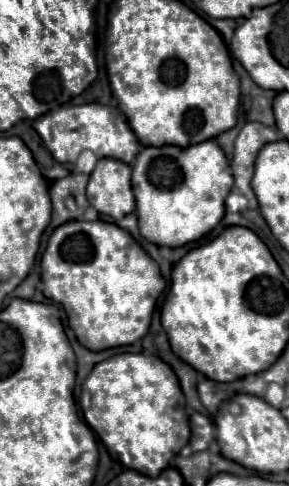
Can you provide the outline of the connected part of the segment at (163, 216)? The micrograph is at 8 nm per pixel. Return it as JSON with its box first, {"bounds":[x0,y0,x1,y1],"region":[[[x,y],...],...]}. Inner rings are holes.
{"bounds":[133,141,233,247],"region":[[[213,141],[177,147],[145,147],[133,163],[133,195],[141,235],[161,247],[181,247],[213,231],[225,215],[225,197],[233,187],[233,173],[223,149]]]}

